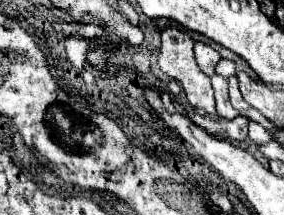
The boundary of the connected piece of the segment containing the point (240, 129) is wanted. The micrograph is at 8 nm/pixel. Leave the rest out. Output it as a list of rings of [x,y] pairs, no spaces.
[[[193,110],[187,112],[187,116],[191,116],[191,120],[205,128],[209,134],[213,136],[223,136],[223,138],[231,138],[231,140],[237,140],[237,142],[243,142],[247,138],[247,128],[249,128],[249,120],[245,116],[237,116],[233,120],[219,120],[219,118],[211,118],[211,116],[201,116]]]

